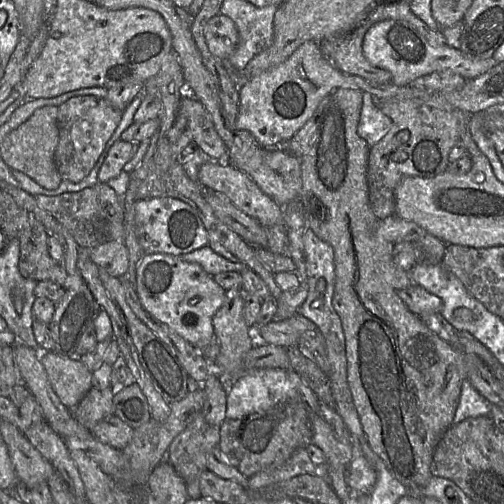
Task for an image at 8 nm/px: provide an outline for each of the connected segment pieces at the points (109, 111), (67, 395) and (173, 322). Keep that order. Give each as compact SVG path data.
M92 95L72 97L59 106L59 142L54 161L62 179L78 183L90 174L119 125L123 113L113 108L106 99Z
M43 352L41 363L54 392L72 410L93 387L92 372L81 360L54 352Z
M166 253L145 254L137 267L134 287L141 304L152 316L166 323L174 332L196 348L208 345L215 338L212 320L225 301L226 290L199 264L187 262L178 256Z

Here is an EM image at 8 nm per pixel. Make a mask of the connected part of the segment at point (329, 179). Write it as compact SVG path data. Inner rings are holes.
M338 88L330 95L330 100L322 116L318 118L317 133L315 133L315 142L310 151L300 158L301 179L302 179L302 203L305 211L305 220L307 227L310 227L314 233L324 242L327 242L334 251L335 258L335 287L333 296L333 306L341 318L342 327L345 335L346 358L347 358L347 379L352 393L353 402L357 410L361 426L366 436L370 448L384 462L386 468L394 477L408 489L408 496L423 496L421 487L424 487L431 479L431 463L437 444L444 433L452 426L453 419L460 402L461 384L468 380L468 374L464 362L464 356L461 350L451 343L443 340L435 332L428 328L422 319L413 313L406 303L401 299L398 292L415 284L411 278L410 272L399 268L393 261L394 245L390 242L380 241L375 236L375 229L379 222L371 208L369 186L368 186L368 162L369 162L369 144L361 137L358 132L358 123L360 120L363 92L356 89ZM314 201L319 203L318 210L313 210Z

